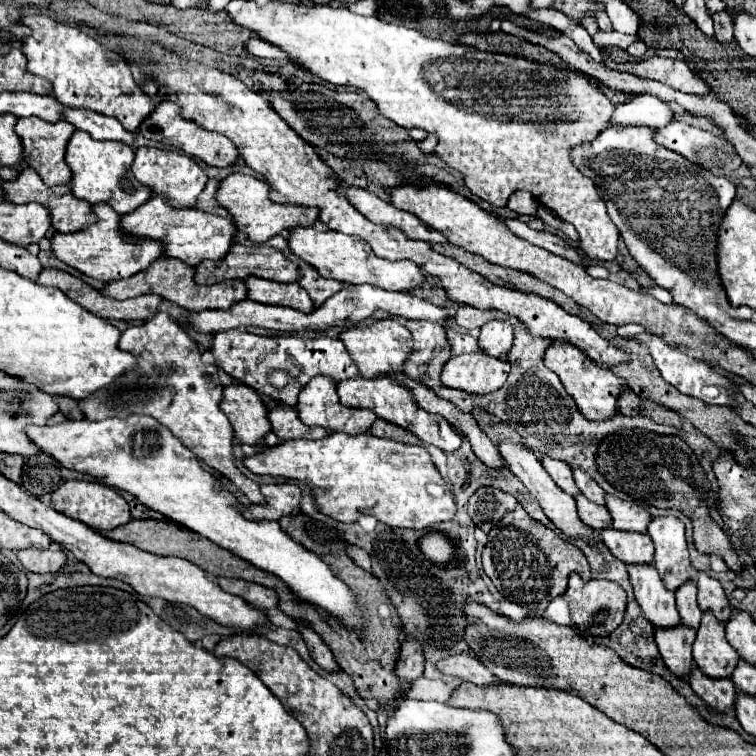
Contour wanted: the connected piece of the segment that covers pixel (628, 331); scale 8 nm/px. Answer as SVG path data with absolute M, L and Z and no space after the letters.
M628 323L628 325L618 327L618 335L626 337L626 339L636 339L640 333L646 333L646 327L636 325L636 323Z

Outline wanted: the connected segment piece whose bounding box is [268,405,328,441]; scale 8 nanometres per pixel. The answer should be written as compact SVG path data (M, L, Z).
M278 405L268 413L268 419L272 423L272 431L282 439L322 439L328 435L328 429L324 427L308 427L300 421L298 411L288 405Z

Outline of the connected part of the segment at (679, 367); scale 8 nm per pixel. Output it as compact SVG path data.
M642 335L642 339L638 339L640 343L648 345L652 357L654 357L654 363L658 367L658 371L662 373L662 377L672 383L678 391L686 393L686 395L692 395L696 399L702 399L704 403L708 405L724 405L724 403L732 403L734 401L734 395L738 393L738 385L734 381L730 381L728 377L716 373L706 361L700 361L700 359L694 359L694 357L688 357L686 353L682 353L680 349L674 349L670 345L666 345L660 337L656 335Z

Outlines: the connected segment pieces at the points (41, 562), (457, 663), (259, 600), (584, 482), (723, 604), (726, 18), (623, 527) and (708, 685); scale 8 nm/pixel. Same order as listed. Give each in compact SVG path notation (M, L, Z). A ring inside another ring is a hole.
M22 549L18 559L32 573L56 573L66 563L66 555L60 549Z
M464 653L452 655L448 659L442 659L438 663L438 669L446 675L454 675L454 677L460 677L460 679L476 683L476 685L500 683L500 679L482 661L478 661L474 655L464 655Z
M218 577L216 583L224 591L242 597L244 601L248 601L254 607L260 607L260 609L278 607L278 595L270 587L264 587L264 585L258 585L258 583L250 583L250 581L242 581L242 579L226 579L226 577Z
M572 467L572 475L574 475L574 481L576 481L578 489L580 489L590 501L594 501L594 503L598 503L598 505L604 505L604 491L602 491L602 487L600 487L586 471L582 471L580 467Z
M698 571L698 605L702 611L710 609L718 621L728 621L732 611L730 611L730 603L726 599L726 593L720 585L718 579L706 575L704 571Z
M722 11L722 13L712 13L712 19L714 19L714 31L716 35L726 43L726 41L732 41L732 17Z
M606 495L606 507L612 515L612 527L620 531L638 531L646 533L646 523L652 519L646 509L636 505L634 501L624 501L614 495Z
M698 667L690 671L690 687L698 697L702 697L712 709L716 711L726 711L728 707L734 705L736 699L736 687L730 679L714 679L704 675Z

